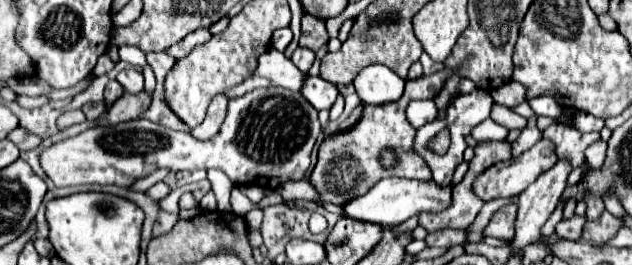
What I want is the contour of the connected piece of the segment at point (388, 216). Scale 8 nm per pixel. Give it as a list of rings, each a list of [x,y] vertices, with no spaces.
[[[387,177],[387,179],[381,179],[373,189],[369,189],[367,195],[349,201],[349,205],[345,205],[343,209],[347,217],[379,223],[383,227],[393,227],[421,213],[441,213],[451,203],[453,203],[453,185],[437,185],[433,179],[415,181],[415,179]]]

